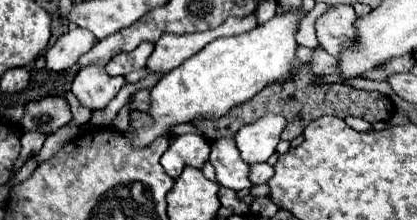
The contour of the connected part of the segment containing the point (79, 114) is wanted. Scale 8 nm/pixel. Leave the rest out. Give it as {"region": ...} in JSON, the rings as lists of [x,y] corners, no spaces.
{"region":[[[71,91],[65,95],[65,99],[67,99],[67,103],[69,103],[69,107],[71,107],[71,113],[73,113],[73,121],[71,121],[71,123],[75,123],[77,127],[79,127],[79,125],[85,125],[85,123],[91,119],[91,111],[85,109],[85,107],[81,107],[79,101],[75,99],[75,95],[71,95]]]}

